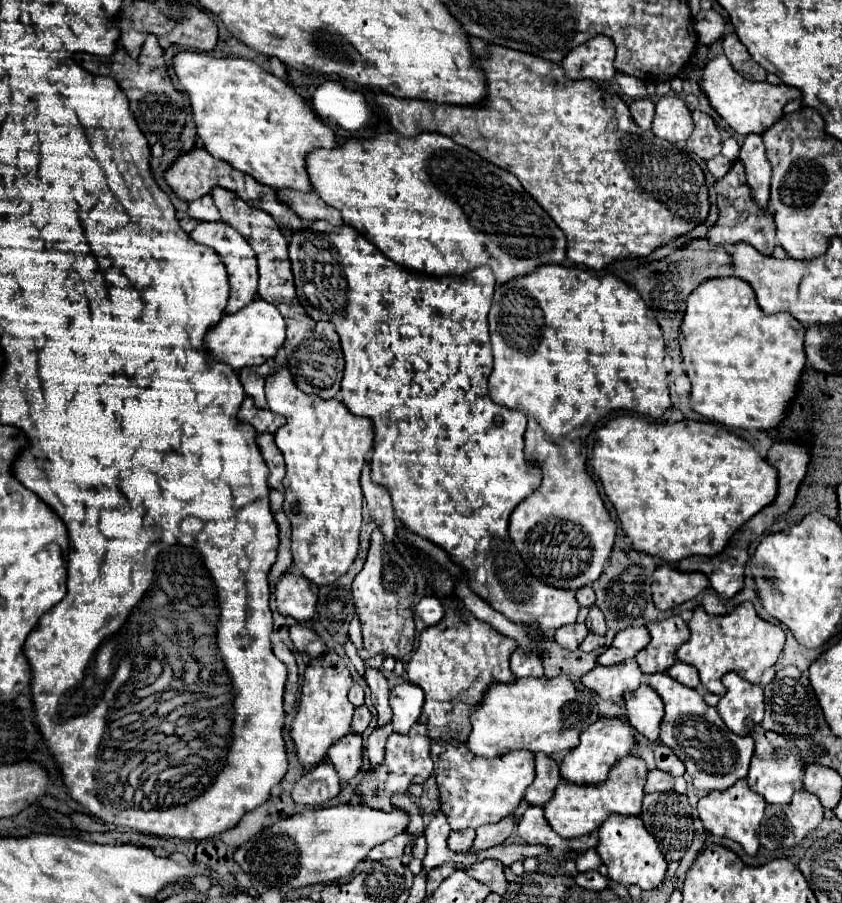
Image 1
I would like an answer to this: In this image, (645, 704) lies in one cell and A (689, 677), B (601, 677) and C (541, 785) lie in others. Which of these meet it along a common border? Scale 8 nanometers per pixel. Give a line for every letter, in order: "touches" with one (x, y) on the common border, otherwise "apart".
A: apart
B: touches (631, 690)
C: apart

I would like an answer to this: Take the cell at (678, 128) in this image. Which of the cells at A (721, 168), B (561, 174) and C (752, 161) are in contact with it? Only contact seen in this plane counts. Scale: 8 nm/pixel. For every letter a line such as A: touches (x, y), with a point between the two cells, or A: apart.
A: apart
B: touches (663, 138)
C: apart

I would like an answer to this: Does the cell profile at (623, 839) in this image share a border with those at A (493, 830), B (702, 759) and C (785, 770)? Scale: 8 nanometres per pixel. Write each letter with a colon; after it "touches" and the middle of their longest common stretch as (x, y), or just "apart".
A: apart
B: apart
C: apart

